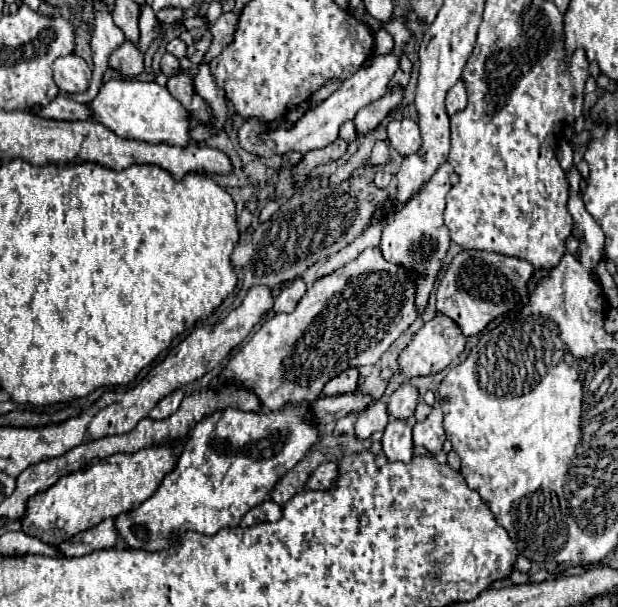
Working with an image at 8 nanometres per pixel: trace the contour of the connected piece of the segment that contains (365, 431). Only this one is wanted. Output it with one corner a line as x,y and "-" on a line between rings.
377,400
375,404
371,404
367,410
363,410
357,416
355,422
355,436
359,440
369,438
373,432
383,432
385,426
389,422
389,414
387,414
387,406
383,400

